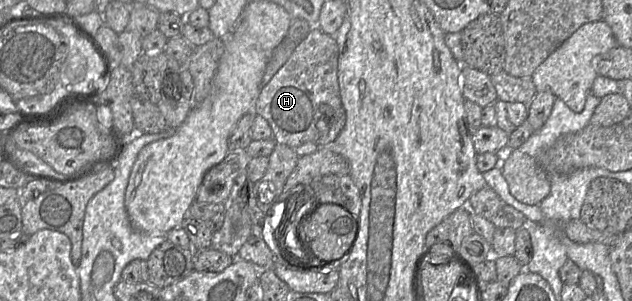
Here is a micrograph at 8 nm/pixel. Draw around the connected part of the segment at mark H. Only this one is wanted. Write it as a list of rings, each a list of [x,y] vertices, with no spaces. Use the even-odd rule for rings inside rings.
[[[313,26],[285,64],[262,86],[254,113],[269,123],[276,143],[291,148],[307,142],[318,147],[329,146],[346,122],[338,83],[338,45],[335,35],[325,34]]]

